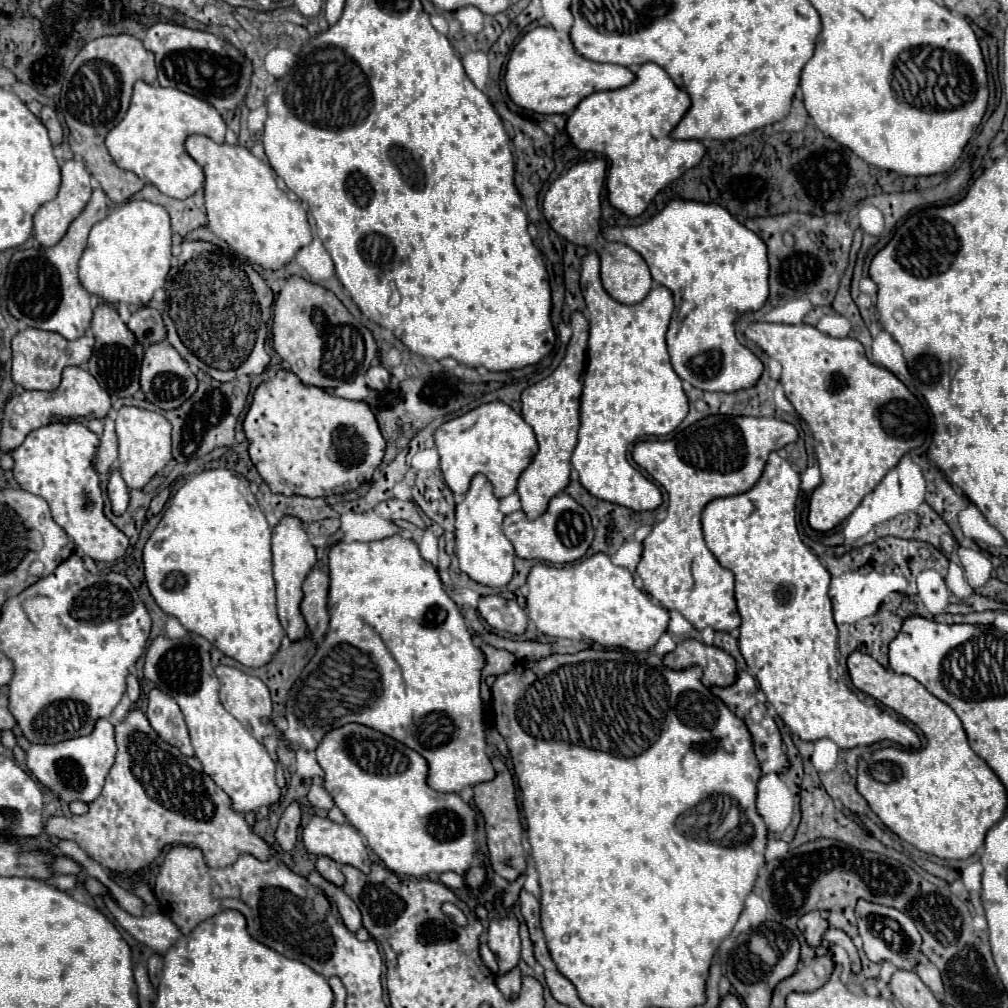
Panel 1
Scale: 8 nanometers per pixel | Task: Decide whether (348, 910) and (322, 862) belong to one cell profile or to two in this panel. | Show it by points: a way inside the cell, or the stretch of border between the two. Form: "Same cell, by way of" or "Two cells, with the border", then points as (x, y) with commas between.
Two cells, with the border (315, 871), (318, 871), (318, 874), (320, 874), (322, 878), (325, 878), (328, 882), (331, 882), (332, 884), (334, 884), (334, 886), (341, 887)

